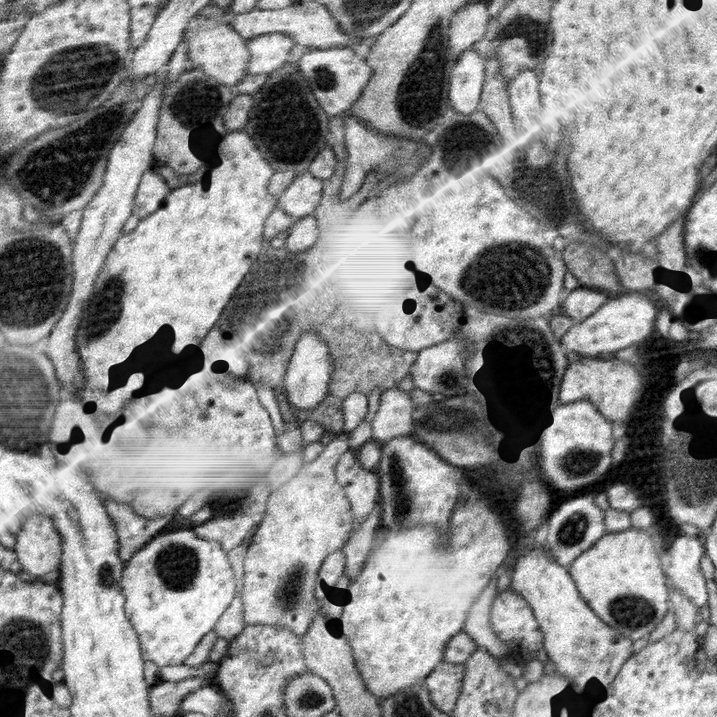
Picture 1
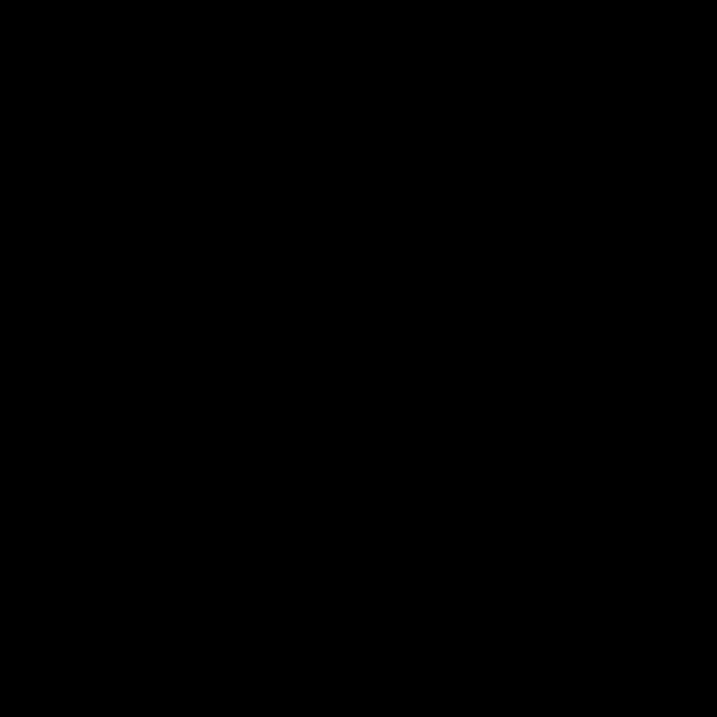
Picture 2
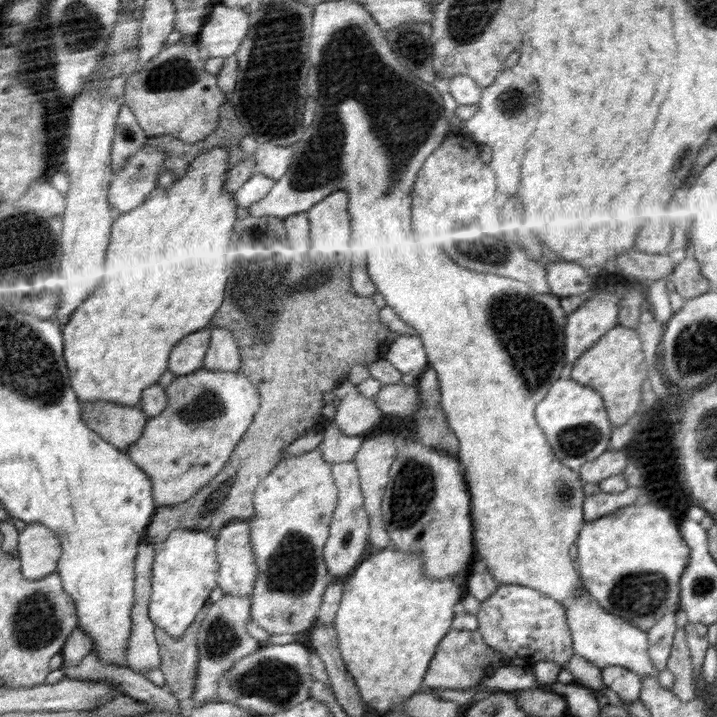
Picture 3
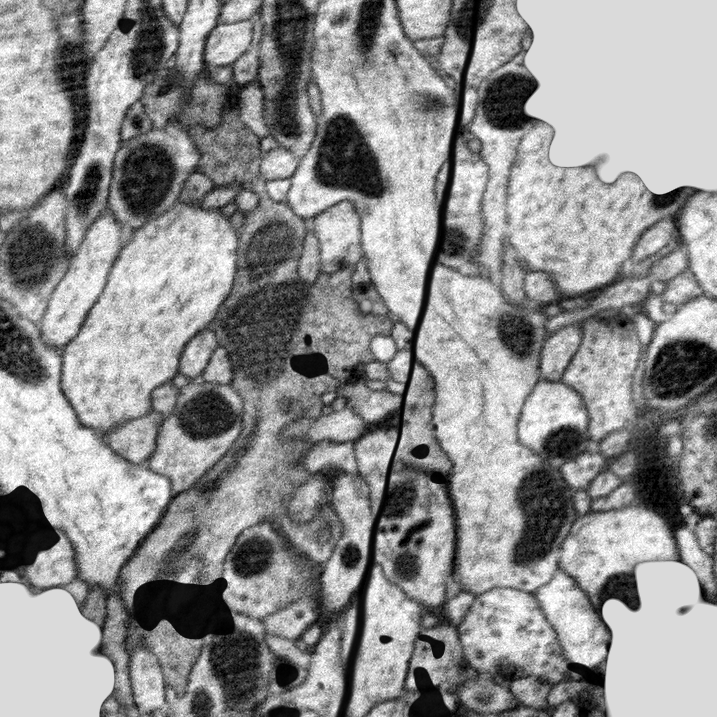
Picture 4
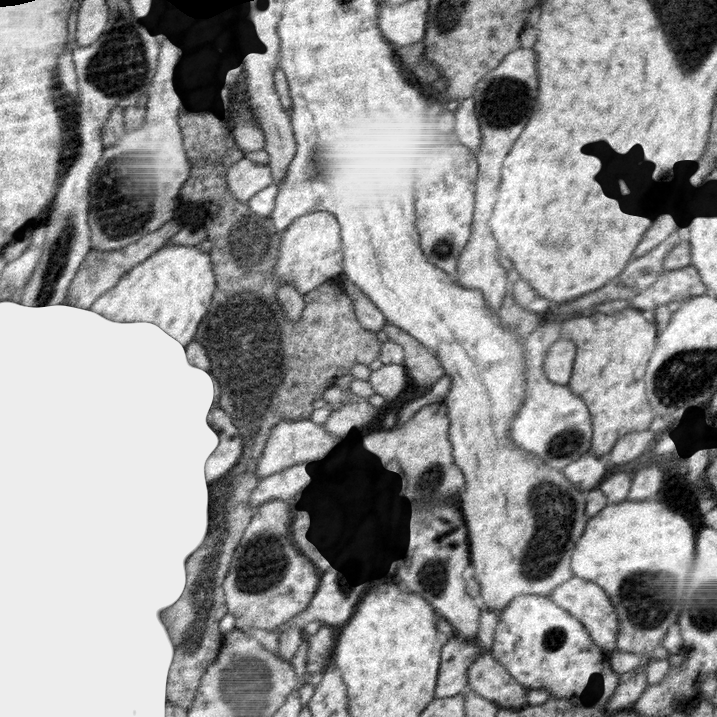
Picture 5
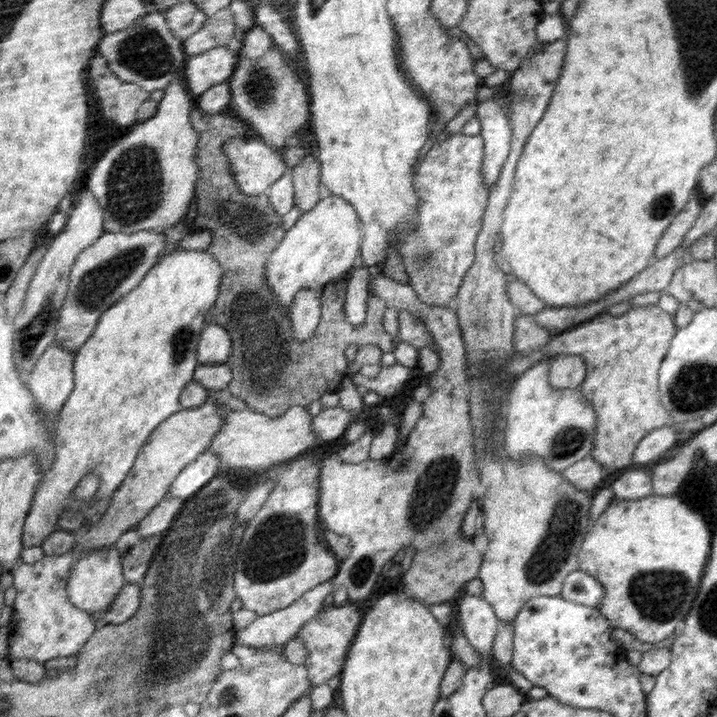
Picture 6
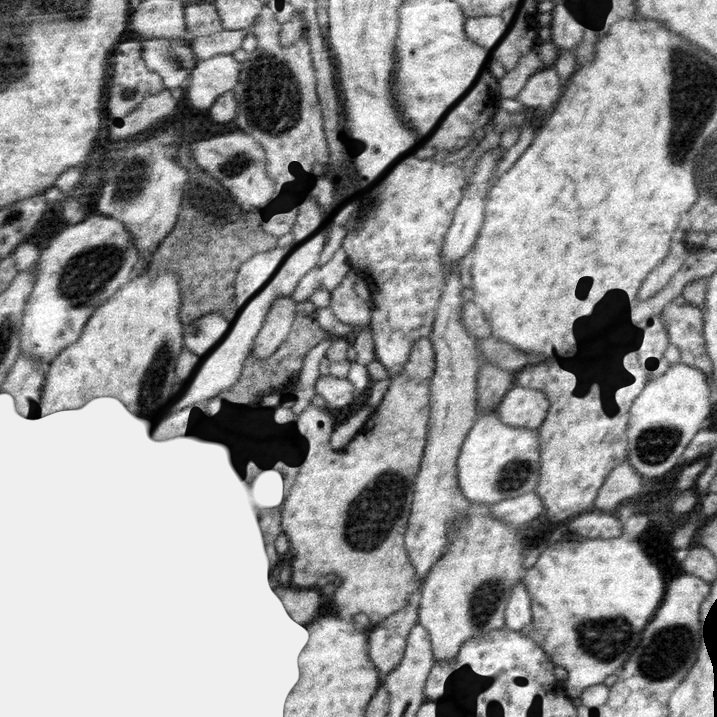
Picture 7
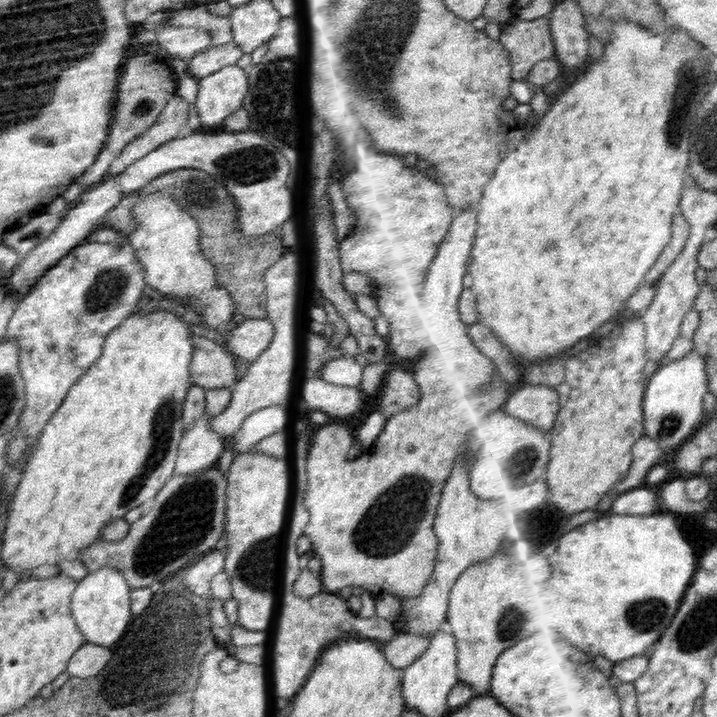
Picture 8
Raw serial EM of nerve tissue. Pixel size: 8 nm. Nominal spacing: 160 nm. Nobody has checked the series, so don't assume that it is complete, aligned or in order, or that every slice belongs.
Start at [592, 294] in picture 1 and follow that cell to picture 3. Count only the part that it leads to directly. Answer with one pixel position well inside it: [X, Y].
[566, 279]

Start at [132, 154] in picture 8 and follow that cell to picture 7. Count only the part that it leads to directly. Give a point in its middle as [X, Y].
[157, 109]

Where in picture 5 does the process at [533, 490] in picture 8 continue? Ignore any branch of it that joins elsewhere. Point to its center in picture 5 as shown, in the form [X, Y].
[587, 472]

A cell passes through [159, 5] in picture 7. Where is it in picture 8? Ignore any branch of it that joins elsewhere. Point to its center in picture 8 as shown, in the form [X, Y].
[185, 43]

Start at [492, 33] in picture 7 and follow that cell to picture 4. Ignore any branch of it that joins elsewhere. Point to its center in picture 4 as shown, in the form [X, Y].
[425, 14]

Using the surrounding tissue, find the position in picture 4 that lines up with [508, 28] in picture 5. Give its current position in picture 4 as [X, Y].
[520, 28]

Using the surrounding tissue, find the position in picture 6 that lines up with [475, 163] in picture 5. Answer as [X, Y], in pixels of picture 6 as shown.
[491, 154]

